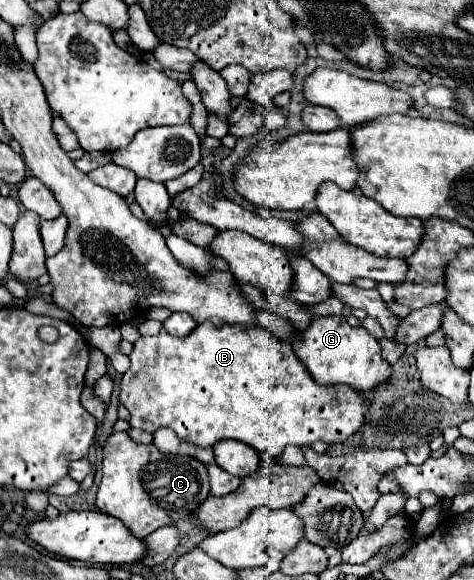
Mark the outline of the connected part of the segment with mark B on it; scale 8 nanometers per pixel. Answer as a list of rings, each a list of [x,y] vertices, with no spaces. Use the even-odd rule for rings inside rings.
[[[201,323],[193,329],[193,333],[189,333],[187,337],[173,337],[169,335],[165,329],[155,335],[155,337],[141,337],[135,347],[133,353],[129,355],[131,359],[131,367],[127,373],[123,373],[121,379],[121,403],[129,409],[131,413],[131,427],[143,429],[143,431],[157,431],[161,427],[171,427],[179,439],[187,441],[187,443],[195,443],[199,447],[213,447],[217,441],[223,439],[237,439],[247,443],[249,447],[255,447],[259,453],[269,451],[269,455],[279,457],[283,453],[283,449],[287,445],[299,445],[299,447],[309,447],[315,441],[325,441],[327,445],[331,443],[341,443],[345,439],[349,439],[353,433],[357,433],[361,429],[361,425],[365,423],[365,413],[367,413],[367,399],[361,391],[353,391],[353,387],[321,387],[319,383],[313,381],[313,377],[309,375],[309,371],[305,371],[305,365],[297,359],[297,355],[293,353],[291,345],[283,339],[277,339],[269,329],[265,329],[263,325],[253,325],[253,327],[241,327],[241,325],[221,325],[221,327],[213,327],[213,323]]]

